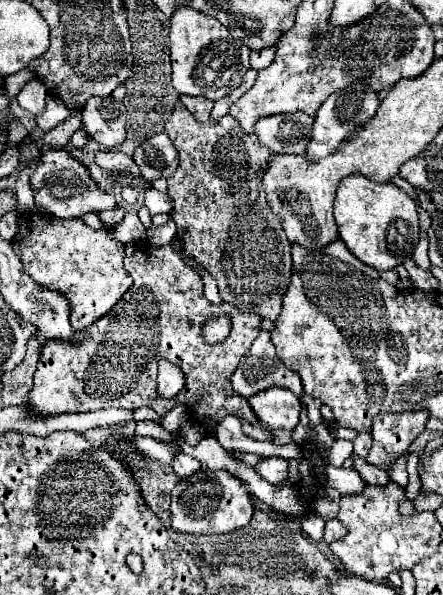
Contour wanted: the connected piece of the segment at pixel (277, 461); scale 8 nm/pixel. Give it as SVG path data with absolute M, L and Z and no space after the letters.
M268 456L268 458L262 458L254 470L270 484L282 484L288 476L288 462L284 458L278 458L278 456Z

